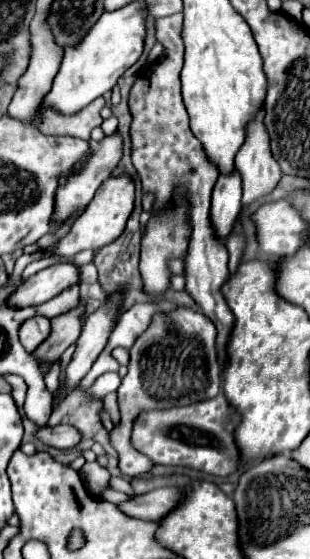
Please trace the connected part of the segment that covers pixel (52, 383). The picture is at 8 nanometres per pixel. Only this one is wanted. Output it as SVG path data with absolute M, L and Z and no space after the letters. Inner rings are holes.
M56 361L44 375L44 382L50 393L53 393L59 386L60 371L60 362Z

